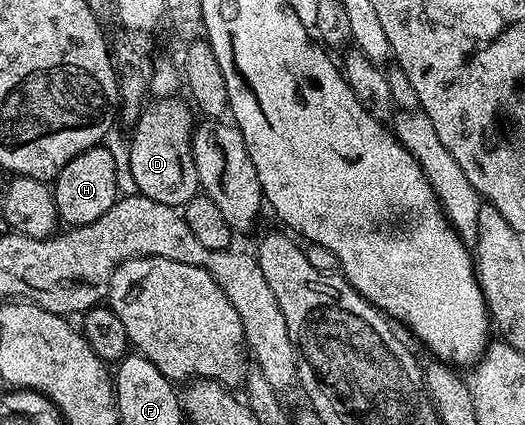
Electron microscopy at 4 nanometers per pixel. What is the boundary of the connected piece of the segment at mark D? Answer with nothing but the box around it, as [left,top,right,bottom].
[129,96,200,207]

